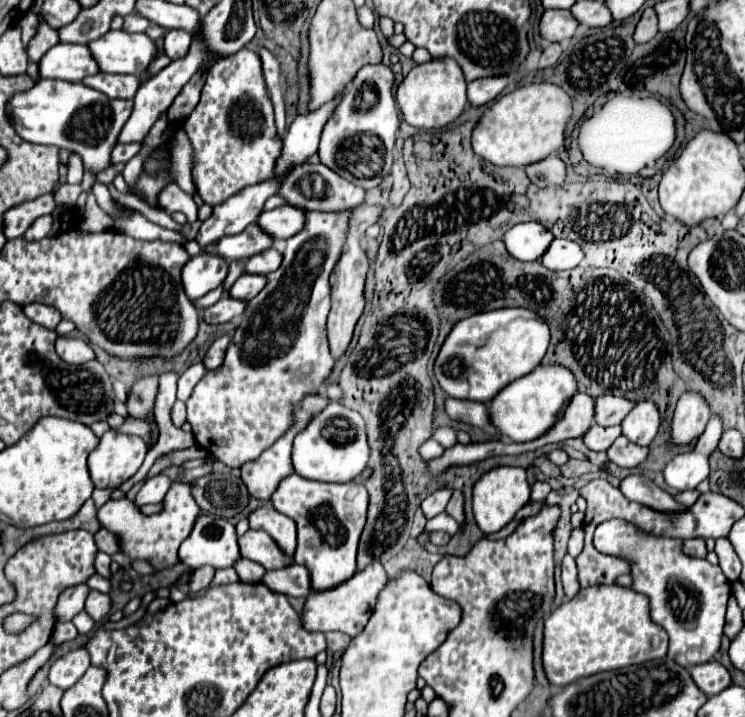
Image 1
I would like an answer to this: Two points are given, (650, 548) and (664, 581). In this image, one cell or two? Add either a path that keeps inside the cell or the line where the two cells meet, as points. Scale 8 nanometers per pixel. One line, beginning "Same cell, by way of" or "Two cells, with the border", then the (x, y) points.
Same cell, by way of (650, 567)

